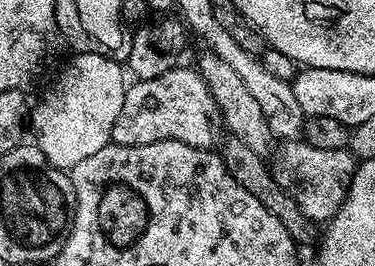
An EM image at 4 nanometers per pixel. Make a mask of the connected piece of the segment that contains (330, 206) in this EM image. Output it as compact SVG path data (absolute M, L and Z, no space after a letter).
M304 139L286 140L278 144L271 157L275 183L279 183L279 187L283 187L283 191L295 199L295 203L299 203L299 211L303 211L307 219L318 223L328 223L341 210L358 164L358 158L348 148L327 150L313 147Z

